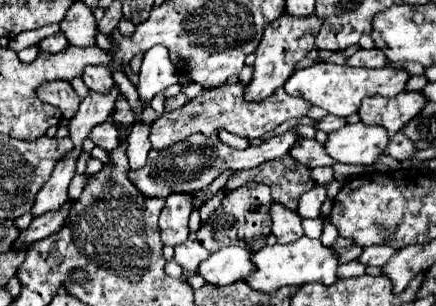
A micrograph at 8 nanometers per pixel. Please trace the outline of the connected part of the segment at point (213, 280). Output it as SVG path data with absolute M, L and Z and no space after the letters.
M227 246L217 250L201 262L201 268L197 268L199 276L203 276L205 282L213 286L227 286L239 282L253 270L255 266L251 262L251 252L239 246Z

